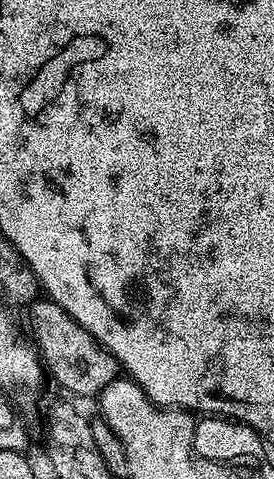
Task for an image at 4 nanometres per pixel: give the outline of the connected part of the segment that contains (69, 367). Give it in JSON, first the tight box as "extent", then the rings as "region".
{"extent":[26,297,122,397],"region":[[[37,297],[32,300],[27,311],[26,323],[27,326],[28,323],[32,326],[30,335],[34,340],[34,346],[47,374],[49,371],[56,378],[58,386],[65,387],[72,395],[96,397],[106,385],[110,385],[110,381],[114,381],[121,374],[122,368],[116,362],[116,358],[51,299]]]}

